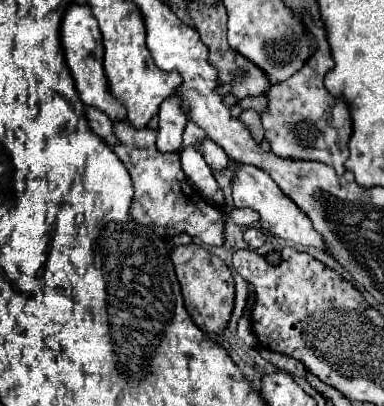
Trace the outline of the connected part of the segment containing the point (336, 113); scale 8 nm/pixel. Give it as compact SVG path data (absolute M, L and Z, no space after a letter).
M317 41L317 51L315 55L305 63L303 69L299 69L295 75L291 75L291 79L271 85L269 91L265 93L267 97L267 109L259 113L261 117L261 125L265 131L265 139L271 145L271 151L283 159L301 159L301 161L319 161L325 165L331 165L339 175L345 173L343 163L349 157L349 149L347 149L347 141L351 135L351 117L347 111L347 105L343 103L343 99L337 99L335 95L331 95L325 85L323 85L323 77L325 73L333 67L333 59L329 53L329 43Z

